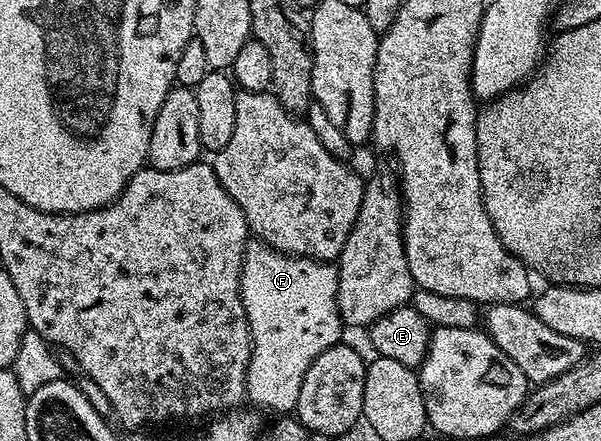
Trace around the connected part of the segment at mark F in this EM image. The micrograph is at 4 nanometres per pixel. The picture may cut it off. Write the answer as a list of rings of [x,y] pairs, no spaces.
[[[258,239],[248,244],[246,251],[243,252],[241,299],[251,332],[246,400],[252,406],[260,410],[272,409],[272,414],[275,415],[287,415],[294,410],[297,395],[301,395],[301,379],[305,379],[305,371],[313,367],[313,359],[317,359],[321,351],[340,344],[344,324],[339,318],[337,307],[338,286],[339,270],[334,264],[279,253]]]

